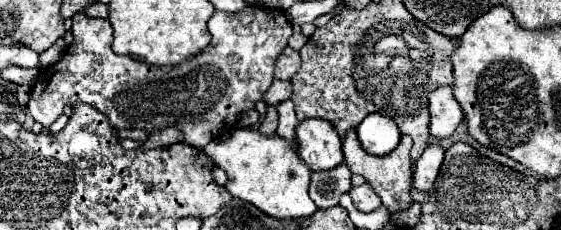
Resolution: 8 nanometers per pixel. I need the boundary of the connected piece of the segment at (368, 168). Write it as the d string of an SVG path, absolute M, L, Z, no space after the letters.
M349 130L347 136L343 138L343 156L345 156L345 164L349 166L349 170L353 174L359 174L367 180L367 184L373 186L375 194L381 198L383 206L395 214L395 212L401 212L401 210L407 210L411 204L413 204L413 198L411 198L411 184L413 184L413 176L411 176L411 156L409 156L409 150L411 150L411 138L409 136L401 136L401 142L399 146L387 154L387 156L371 156L367 154L359 140L357 140L357 134L355 130Z

